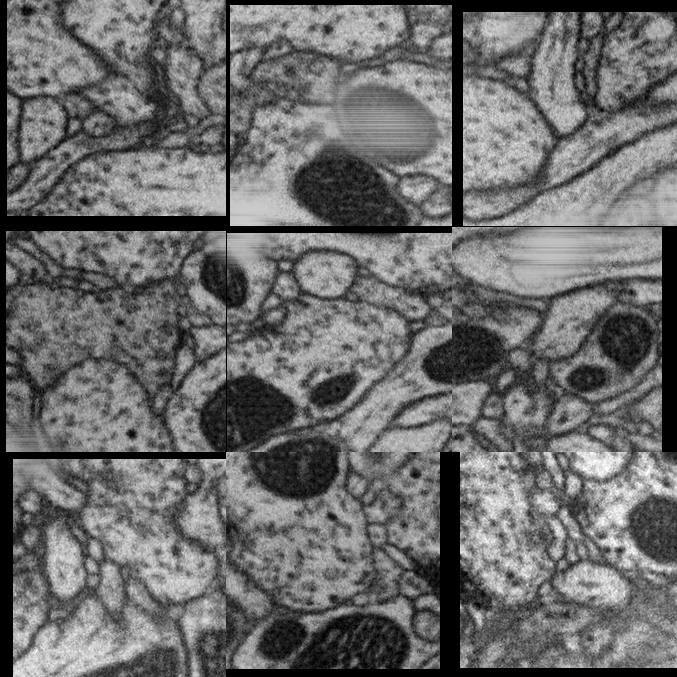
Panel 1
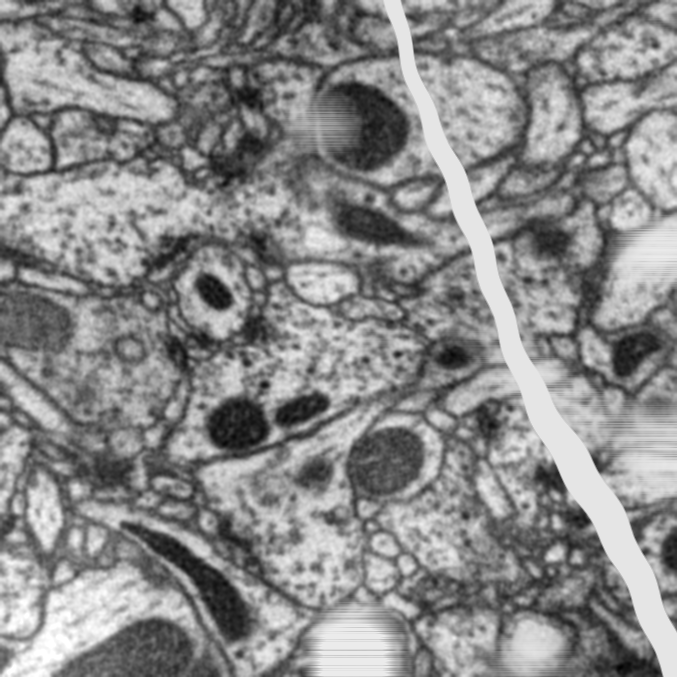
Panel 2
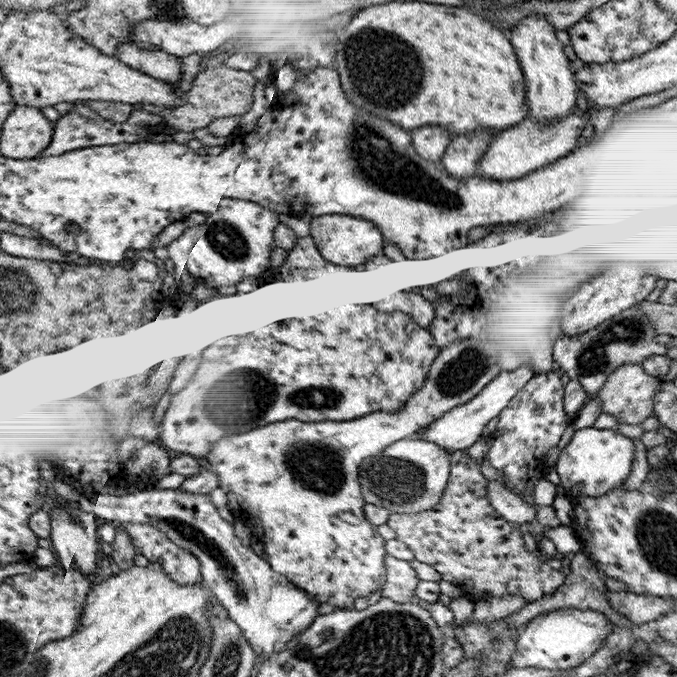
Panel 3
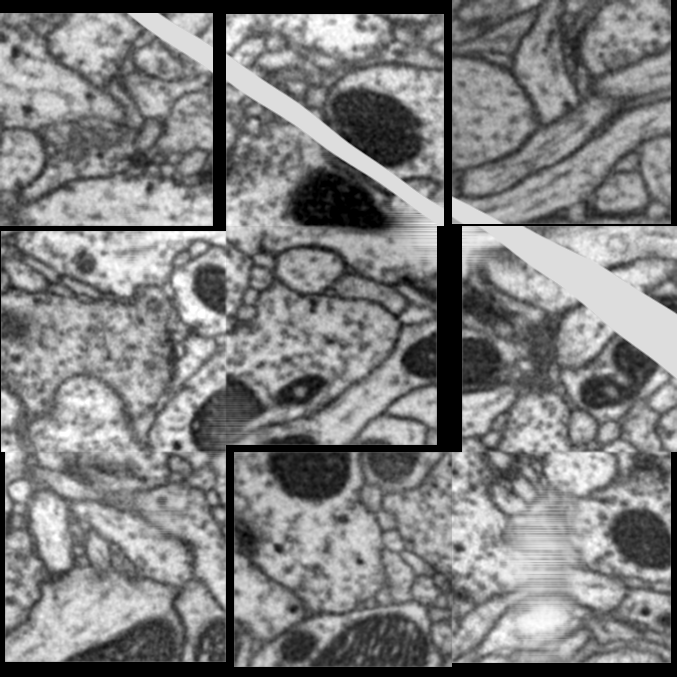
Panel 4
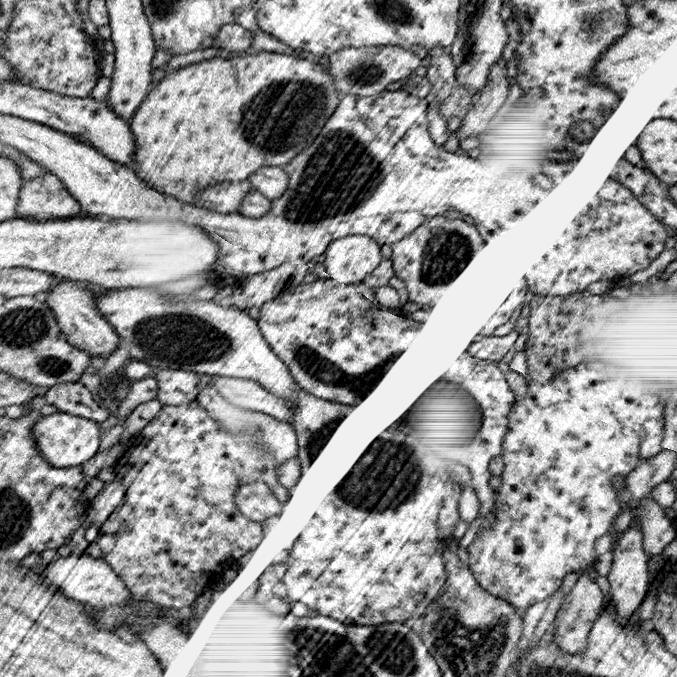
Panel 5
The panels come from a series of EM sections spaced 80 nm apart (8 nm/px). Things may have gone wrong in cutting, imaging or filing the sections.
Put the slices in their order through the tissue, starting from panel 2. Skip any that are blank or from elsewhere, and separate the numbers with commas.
2, 3, 4, 1, 5

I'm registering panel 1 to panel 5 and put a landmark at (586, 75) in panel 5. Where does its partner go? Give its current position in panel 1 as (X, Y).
(94, 70)

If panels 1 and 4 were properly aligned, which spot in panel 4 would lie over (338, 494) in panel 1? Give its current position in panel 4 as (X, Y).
(354, 498)

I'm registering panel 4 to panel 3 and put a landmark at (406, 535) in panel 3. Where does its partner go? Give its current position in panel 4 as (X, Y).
(401, 524)

